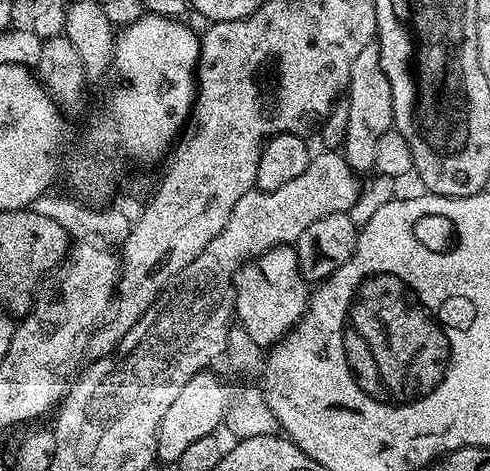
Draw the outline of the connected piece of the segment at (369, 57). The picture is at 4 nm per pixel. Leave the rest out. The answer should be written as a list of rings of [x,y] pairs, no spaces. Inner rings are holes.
[[[373,42],[361,50],[358,58],[354,58],[350,82],[346,89],[346,103],[350,110],[350,118],[346,118],[343,158],[357,173],[371,173],[374,169],[374,149],[378,146],[378,138],[393,127],[390,78],[386,78],[386,70],[382,70],[379,44]]]

